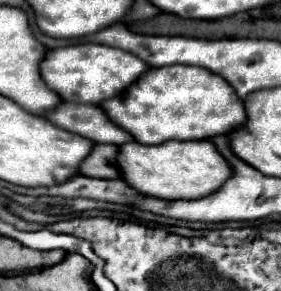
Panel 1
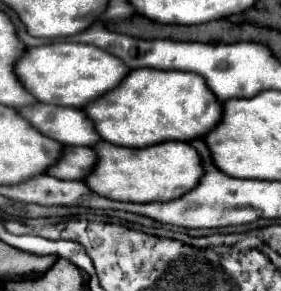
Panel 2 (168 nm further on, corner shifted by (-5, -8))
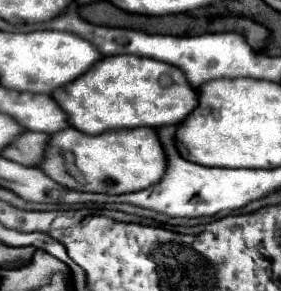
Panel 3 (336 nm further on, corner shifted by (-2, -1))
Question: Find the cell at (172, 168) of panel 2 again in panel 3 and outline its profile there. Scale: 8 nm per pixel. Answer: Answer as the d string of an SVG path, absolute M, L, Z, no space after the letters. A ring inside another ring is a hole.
M71 127L71 129L63 129L63 133L53 133L51 145L47 147L47 161L43 161L43 165L37 167L45 171L51 179L55 179L55 183L67 189L121 195L121 193L133 193L145 189L147 185L155 185L163 177L165 165L167 165L165 153L153 129L119 129L119 133L83 135Z

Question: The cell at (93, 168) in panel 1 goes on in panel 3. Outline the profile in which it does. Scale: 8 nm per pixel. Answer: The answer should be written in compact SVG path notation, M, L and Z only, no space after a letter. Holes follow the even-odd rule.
M23 131L11 145L7 151L3 151L1 155L9 161L27 165L27 167L35 167L47 147L49 137L45 133L35 133L35 131Z

